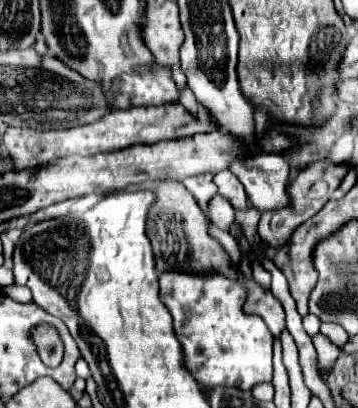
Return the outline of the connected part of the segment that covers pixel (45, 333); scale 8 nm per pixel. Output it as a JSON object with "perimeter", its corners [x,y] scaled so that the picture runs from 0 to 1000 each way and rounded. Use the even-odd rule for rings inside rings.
{"perimeter":[[[112,794],[89,804],[89,833],[101,843],[101,858],[128,897],[162,897],[173,887],[179,853],[162,809],[140,794]]]}

